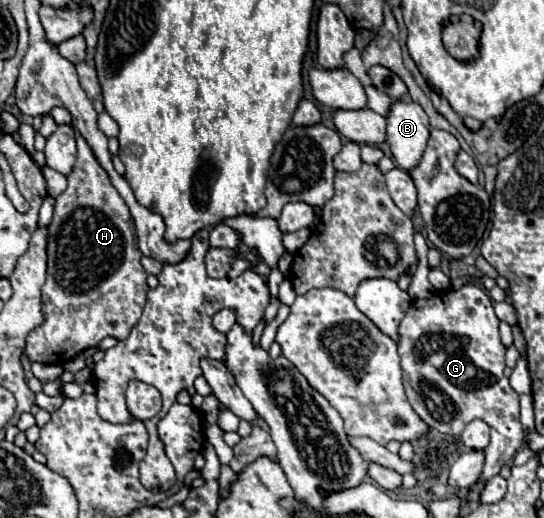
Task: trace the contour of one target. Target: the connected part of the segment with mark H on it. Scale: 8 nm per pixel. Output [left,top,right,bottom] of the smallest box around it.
[23,135,147,365]

